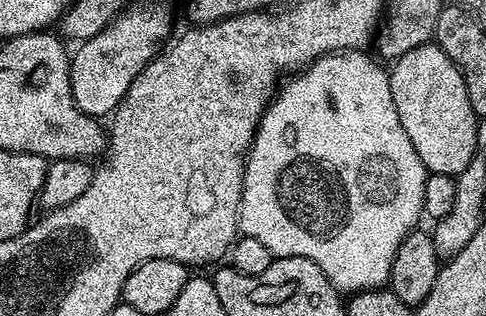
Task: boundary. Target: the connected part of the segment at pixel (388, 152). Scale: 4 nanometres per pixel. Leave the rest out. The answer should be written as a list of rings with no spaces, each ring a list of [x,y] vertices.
[[[361,50],[328,53],[280,85],[273,101],[265,109],[257,133],[253,135],[253,147],[247,153],[245,189],[241,195],[241,209],[237,215],[241,236],[250,236],[258,242],[263,242],[263,246],[271,250],[274,258],[294,256],[315,262],[315,266],[323,270],[325,277],[342,294],[368,292],[370,288],[388,285],[391,266],[395,262],[399,246],[409,237],[409,233],[420,225],[417,223],[423,220],[423,186],[427,175],[425,167],[419,153],[415,151],[411,138],[407,138],[407,130],[403,130],[403,122],[399,122],[399,110],[395,110],[395,98],[391,98],[388,71],[384,67],[381,69],[371,57],[365,55],[369,54]]]

